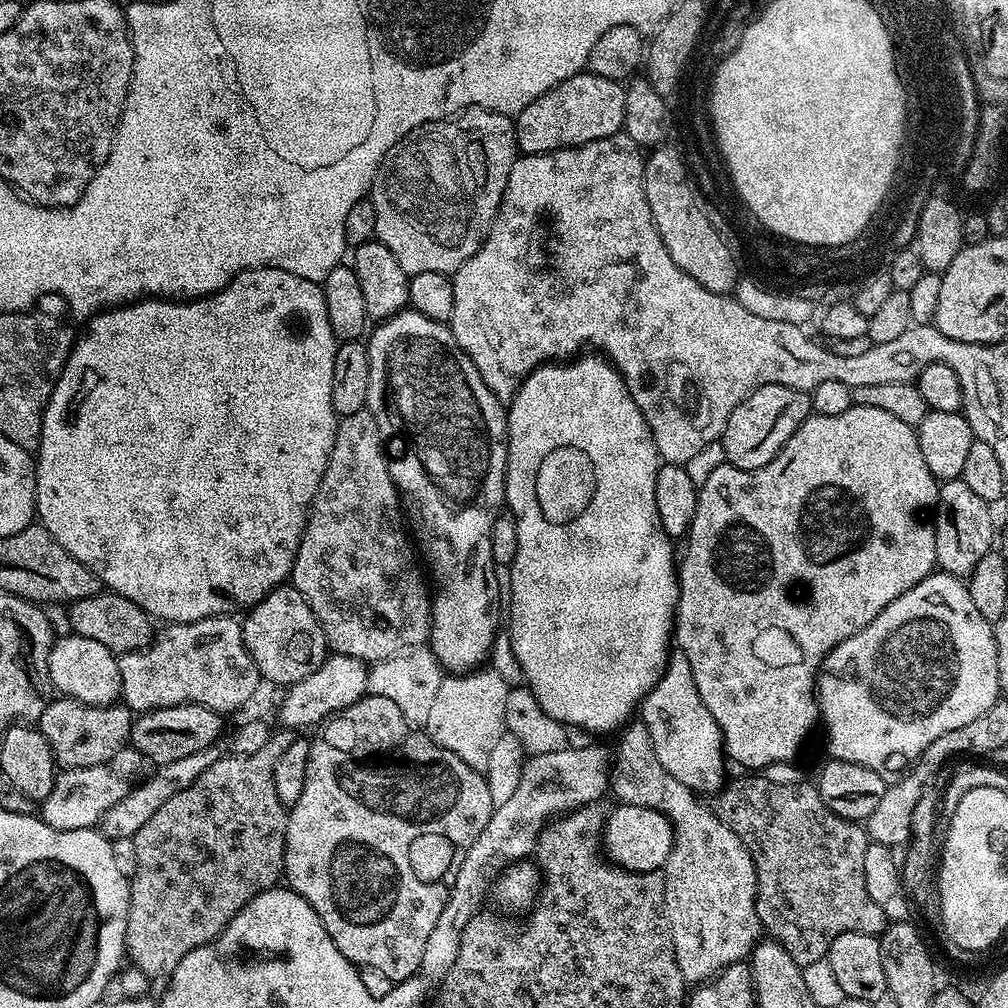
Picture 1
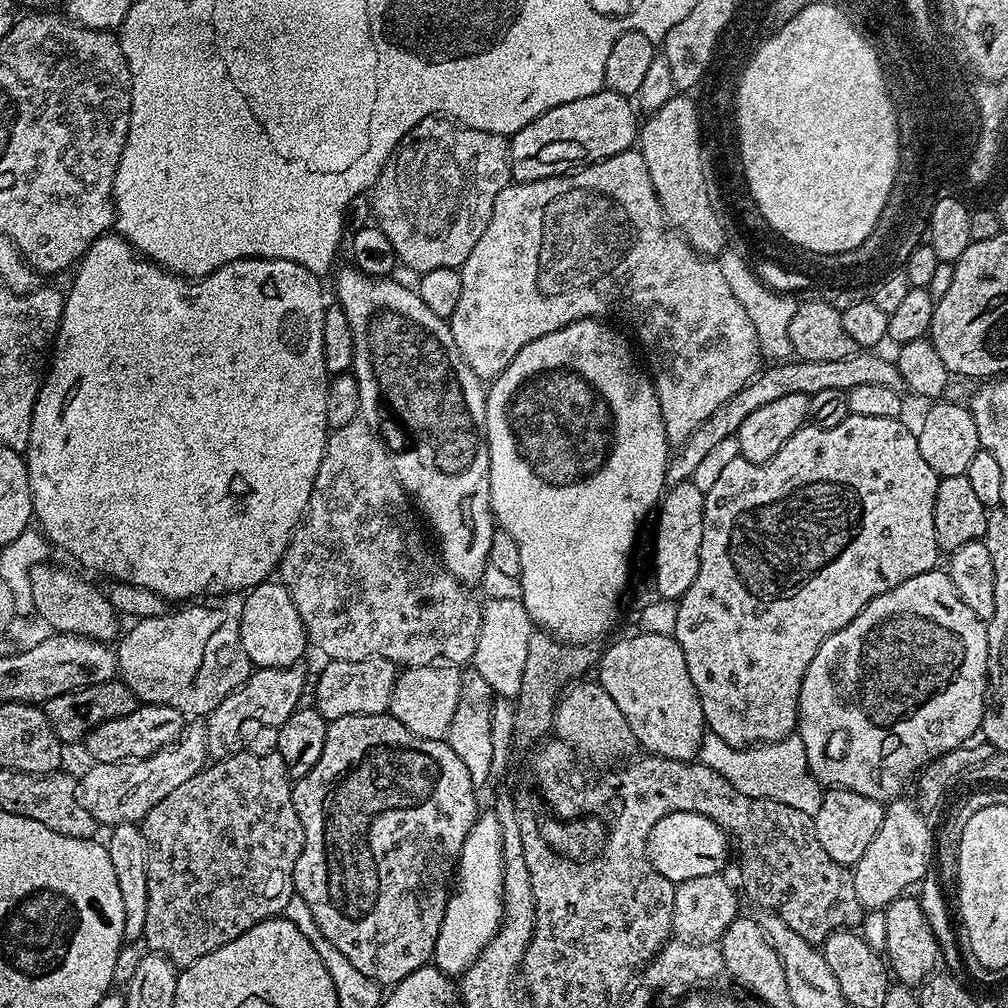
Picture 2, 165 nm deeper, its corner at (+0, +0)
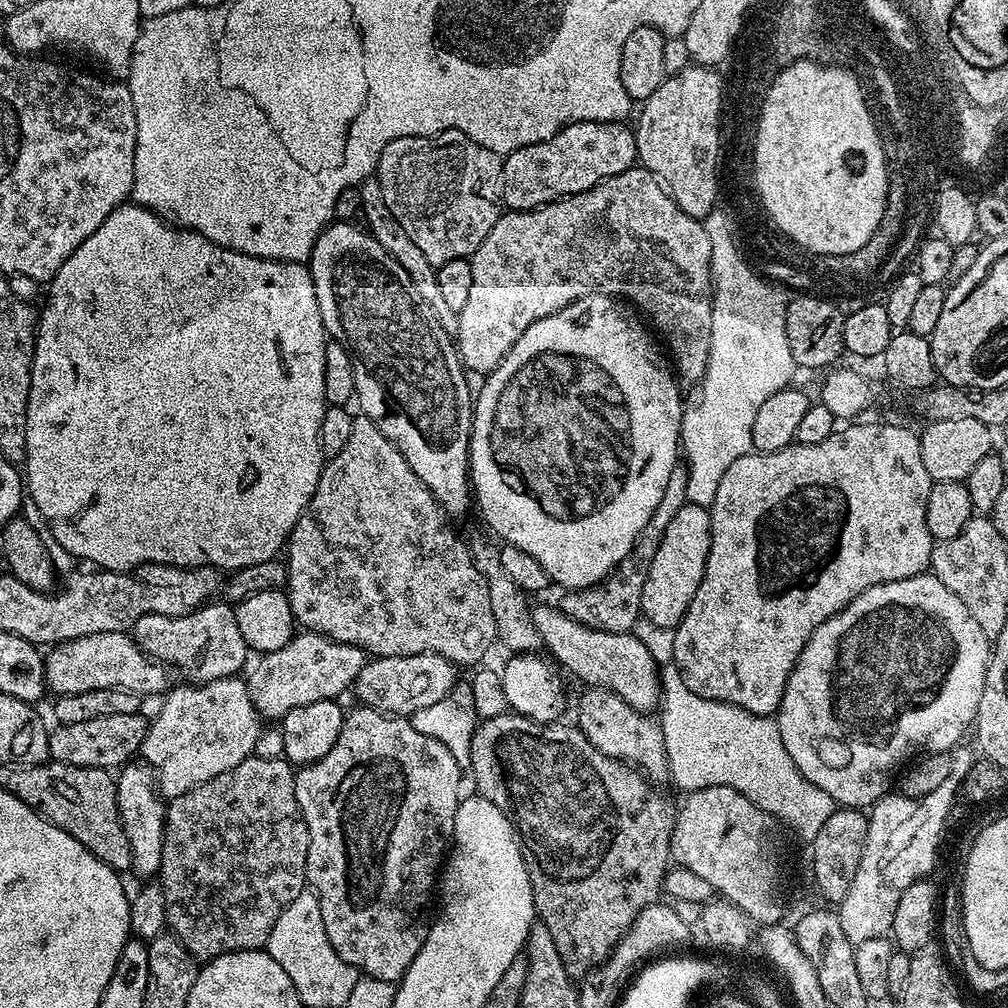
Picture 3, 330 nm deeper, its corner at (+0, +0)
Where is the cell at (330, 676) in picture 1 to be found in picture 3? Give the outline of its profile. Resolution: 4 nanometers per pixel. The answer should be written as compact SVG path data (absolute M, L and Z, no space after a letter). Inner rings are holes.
M410 654L409 656L378 656L369 659L364 669L358 674L354 693L365 708L377 708L389 716L411 718L415 712L422 710L446 698L458 682L457 665L450 663L438 654Z

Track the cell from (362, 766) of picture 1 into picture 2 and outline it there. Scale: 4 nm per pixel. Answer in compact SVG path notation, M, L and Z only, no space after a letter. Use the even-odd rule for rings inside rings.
M390 714L378 716L347 716L331 721L326 730L326 746L322 746L322 755L314 762L314 770L292 785L294 810L298 810L298 818L304 831L302 854L298 854L298 862L294 866L292 887L295 895L302 897L306 906L310 906L312 921L318 930L346 959L353 964L366 978L381 986L395 986L402 982L414 970L424 967L436 955L438 930L442 930L442 918L448 905L450 881L458 868L462 842L466 842L466 834L478 819L476 812L476 796L478 789L470 782L470 774L466 774L466 766L454 750L444 740L427 740L418 738L402 722L395 720Z

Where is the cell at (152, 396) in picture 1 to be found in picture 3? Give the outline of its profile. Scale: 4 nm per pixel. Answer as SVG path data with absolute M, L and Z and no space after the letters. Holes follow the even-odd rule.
M125 202L108 215L106 222L102 222L102 226L98 226L98 230L94 230L94 234L90 234L90 238L86 238L82 242L82 246L78 246L78 250L74 250L74 254L70 254L70 258L66 258L66 262L62 262L58 274L54 274L54 278L47 288L48 297L44 300L44 309L42 307L39 309L36 326L36 349L32 359L32 377L30 378L30 394L26 410L26 458L23 467L28 468L28 476L26 472L27 495L34 502L34 506L38 506L38 510L42 510L42 518L46 518L54 538L58 538L60 545L77 561L89 560L92 563L89 565L95 566L97 569L125 574L136 570L132 568L138 567L139 564L173 564L171 567L176 570L201 568L203 564L209 564L221 570L235 570L254 566L258 562L277 559L287 545L288 535L294 530L298 518L304 512L304 507L316 492L322 467L320 423L326 407L324 398L326 333L322 314L318 310L318 294L314 294L311 271L300 262L267 260L223 248L210 242L210 238L206 238L202 234L169 224L168 221L162 220L152 213L149 208L144 208L135 202Z

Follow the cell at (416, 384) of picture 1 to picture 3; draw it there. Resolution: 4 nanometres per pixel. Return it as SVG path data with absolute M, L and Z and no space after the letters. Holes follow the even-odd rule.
M333 222L321 232L318 242L314 242L314 250L310 257L310 271L314 282L314 294L318 294L318 310L322 314L324 331L331 339L344 345L352 356L354 382L356 383L354 400L357 405L360 403L359 411L363 415L369 416L374 422L374 426L378 426L378 430L382 430L382 434L386 434L386 438L390 438L390 442L394 442L394 446L398 446L402 458L406 458L406 462L410 462L410 470L414 470L414 474L418 474L418 478L422 478L422 482L428 487L430 494L434 494L434 498L445 513L449 517L455 518L467 510L468 504L470 508L470 449L472 446L474 392L473 389L472 392L468 389L467 378L469 379L469 377L466 375L464 365L460 362L460 354L453 337L448 336L446 330L442 330L440 319L436 317L434 310L430 310L430 306L426 306L422 294L418 294L414 282L410 282L410 274L406 274L406 270L402 270L402 266L398 266L398 262L394 262L394 258L390 254L386 254L386 250L382 250L382 246L378 246L378 242L372 237L371 232L363 227L355 228L356 226L352 222Z

